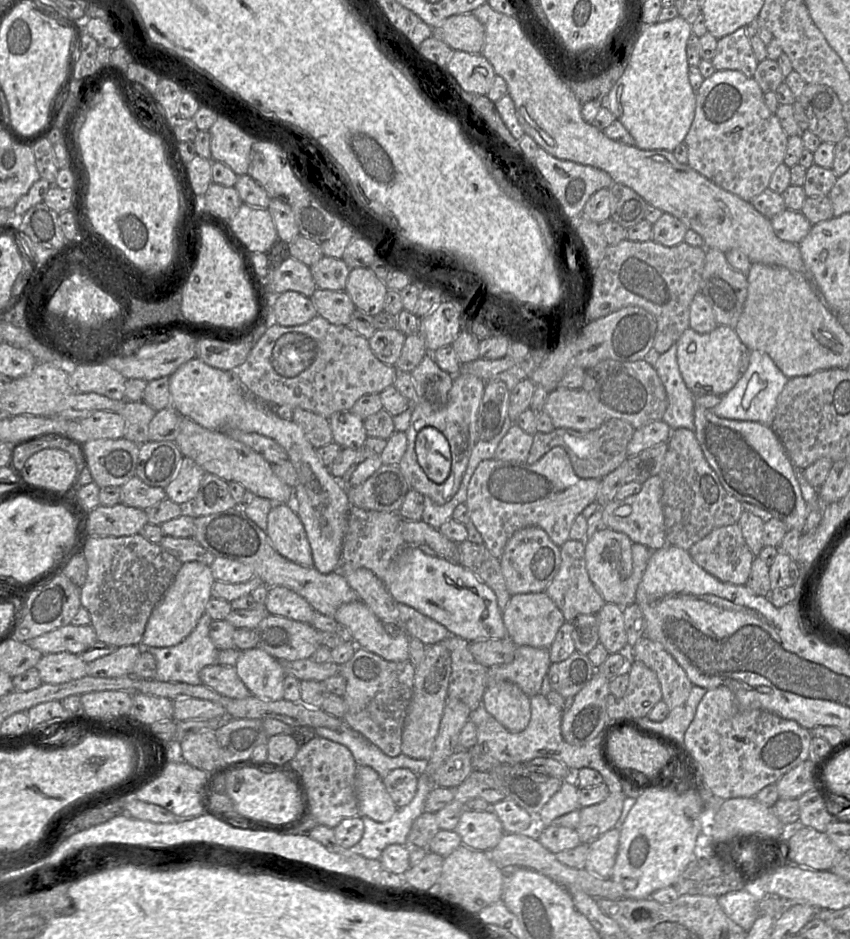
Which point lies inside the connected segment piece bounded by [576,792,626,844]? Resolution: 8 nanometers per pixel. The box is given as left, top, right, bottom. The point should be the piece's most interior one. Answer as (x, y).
(595, 820)

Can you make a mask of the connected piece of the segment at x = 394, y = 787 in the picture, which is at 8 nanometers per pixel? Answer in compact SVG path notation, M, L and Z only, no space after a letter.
M396 768L389 772L383 782L395 805L402 808L416 795L419 775L408 768Z

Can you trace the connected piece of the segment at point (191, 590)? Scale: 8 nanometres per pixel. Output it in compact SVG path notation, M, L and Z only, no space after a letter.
M196 561L183 563L163 598L153 609L142 636L142 645L170 647L182 642L206 612L206 605L212 598L211 590L214 583L215 579L208 565Z

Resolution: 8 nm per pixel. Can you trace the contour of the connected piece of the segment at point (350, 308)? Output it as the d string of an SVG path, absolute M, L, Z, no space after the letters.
M317 288L310 299L318 315L334 325L347 326L356 309L345 290L334 291Z

